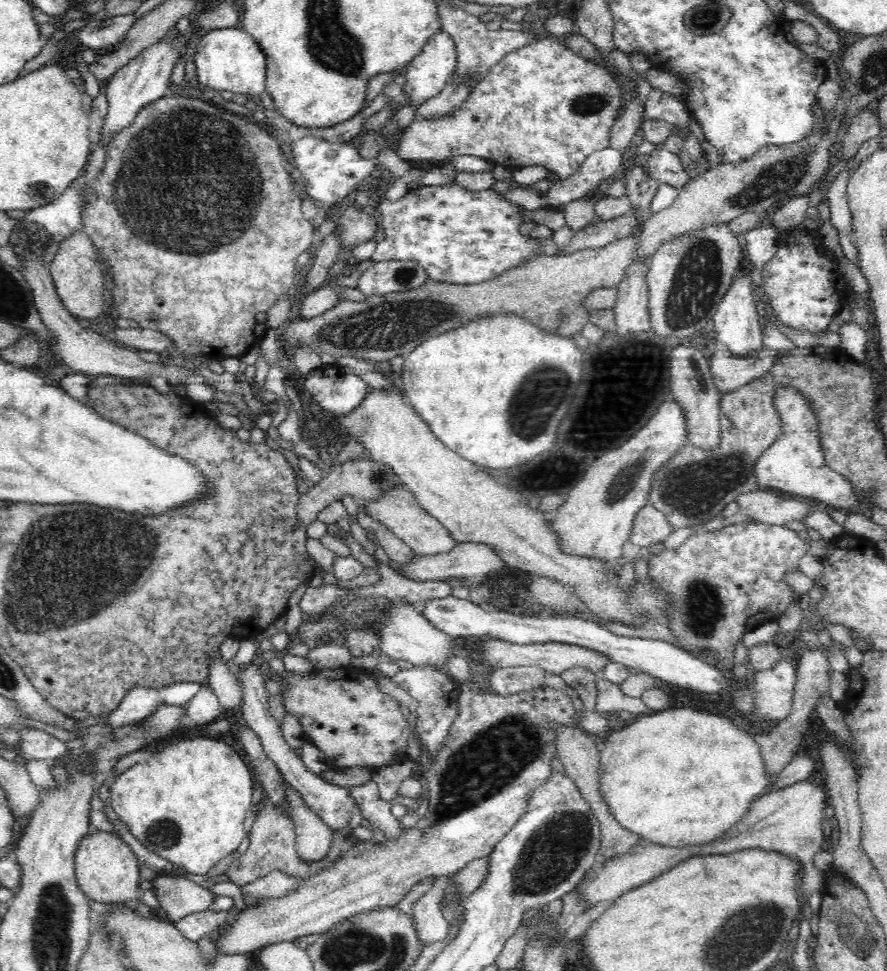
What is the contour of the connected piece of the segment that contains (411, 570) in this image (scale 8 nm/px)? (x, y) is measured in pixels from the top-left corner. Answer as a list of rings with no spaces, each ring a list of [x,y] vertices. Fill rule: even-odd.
[[[464,541],[454,546],[454,550],[446,552],[446,554],[434,554],[434,556],[422,556],[421,554],[414,554],[412,562],[406,566],[399,566],[394,564],[396,571],[400,575],[416,580],[418,582],[425,580],[445,580],[445,578],[468,578],[480,580],[484,576],[496,573],[497,571],[504,571],[507,567],[504,561],[498,557],[496,549],[492,545],[480,542]]]

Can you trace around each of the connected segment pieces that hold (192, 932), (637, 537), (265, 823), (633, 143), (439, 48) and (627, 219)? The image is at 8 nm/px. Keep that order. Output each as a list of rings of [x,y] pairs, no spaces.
[[[204,910],[204,912],[188,914],[180,922],[173,924],[186,939],[197,942],[206,934],[218,935],[219,929],[226,924],[226,916],[228,916],[226,911]]]
[[[647,504],[636,514],[633,529],[628,541],[639,547],[650,548],[654,544],[662,544],[673,532],[666,515]]]
[[[248,726],[241,727],[237,735],[249,752],[251,766],[257,773],[257,783],[264,786],[266,804],[262,810],[252,816],[254,825],[249,833],[250,843],[247,850],[230,864],[224,874],[228,875],[230,881],[238,887],[272,872],[272,870],[280,870],[290,876],[308,878],[310,868],[306,862],[300,860],[296,853],[296,826],[286,804],[285,790],[281,781],[282,774],[276,765],[262,753],[260,737],[254,731]]]
[[[640,124],[634,138],[630,140],[629,147],[627,149],[616,150],[608,147],[593,152],[590,156],[588,156],[588,158],[586,158],[586,160],[584,160],[584,162],[580,165],[580,168],[572,174],[572,176],[566,177],[565,179],[558,179],[552,185],[552,188],[550,188],[550,190],[546,190],[546,192],[538,191],[532,186],[529,187],[528,185],[525,185],[525,189],[520,189],[520,187],[512,189],[506,192],[504,197],[512,201],[514,205],[524,208],[524,210],[535,211],[544,207],[554,212],[563,212],[562,206],[564,206],[564,204],[567,205],[574,200],[578,200],[578,198],[585,197],[590,190],[598,187],[599,184],[612,182],[617,177],[620,177],[622,168],[624,168],[624,162],[626,162],[626,158],[628,158],[628,154],[636,152],[636,147],[638,147],[644,140],[645,138],[643,137],[643,131]]]
[[[440,30],[428,38],[422,52],[405,68],[406,82],[401,86],[410,106],[420,106],[446,86],[457,65],[453,38]]]
[[[632,208],[623,216],[608,221],[596,220],[585,230],[575,232],[571,242],[566,247],[558,249],[557,254],[566,256],[580,250],[608,246],[610,242],[632,235],[638,224],[637,212]]]

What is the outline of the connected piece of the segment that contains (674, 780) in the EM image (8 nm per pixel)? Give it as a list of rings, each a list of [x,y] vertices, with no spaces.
[[[672,708],[671,710],[638,716],[638,720],[634,724],[624,727],[618,732],[615,730],[606,732],[599,738],[602,744],[602,750],[600,750],[600,791],[602,791],[602,797],[604,797],[606,805],[610,807],[610,813],[614,815],[617,822],[630,830],[632,834],[638,834],[642,842],[652,842],[653,844],[676,848],[713,842],[716,838],[721,838],[722,835],[726,835],[732,828],[735,828],[741,822],[740,820],[750,812],[752,802],[756,802],[758,798],[771,790],[773,778],[767,772],[760,745],[754,736],[755,734],[742,730],[740,726],[734,724],[726,716],[718,716],[718,714],[694,710],[694,708]]]

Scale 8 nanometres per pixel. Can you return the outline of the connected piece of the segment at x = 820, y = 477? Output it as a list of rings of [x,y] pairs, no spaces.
[[[778,388],[774,405],[782,420],[782,436],[756,461],[752,480],[759,486],[775,488],[778,492],[792,494],[821,502],[823,506],[848,508],[860,504],[855,487],[841,474],[825,465],[819,441],[818,420],[813,408],[806,402],[805,394],[795,388]]]

